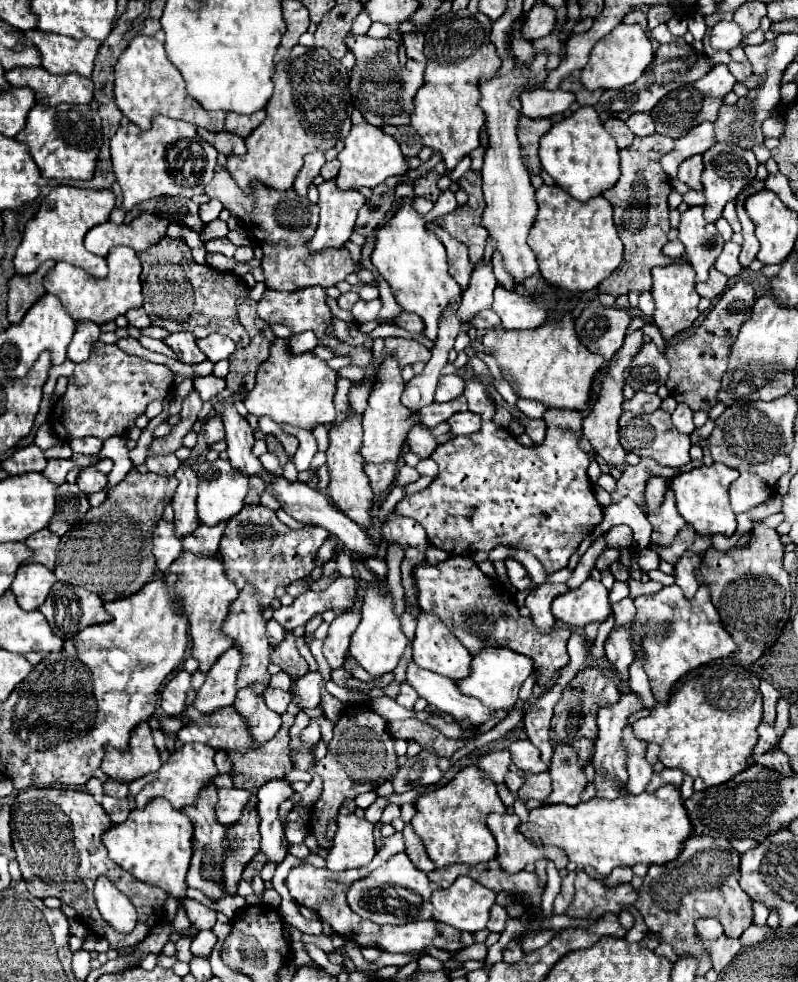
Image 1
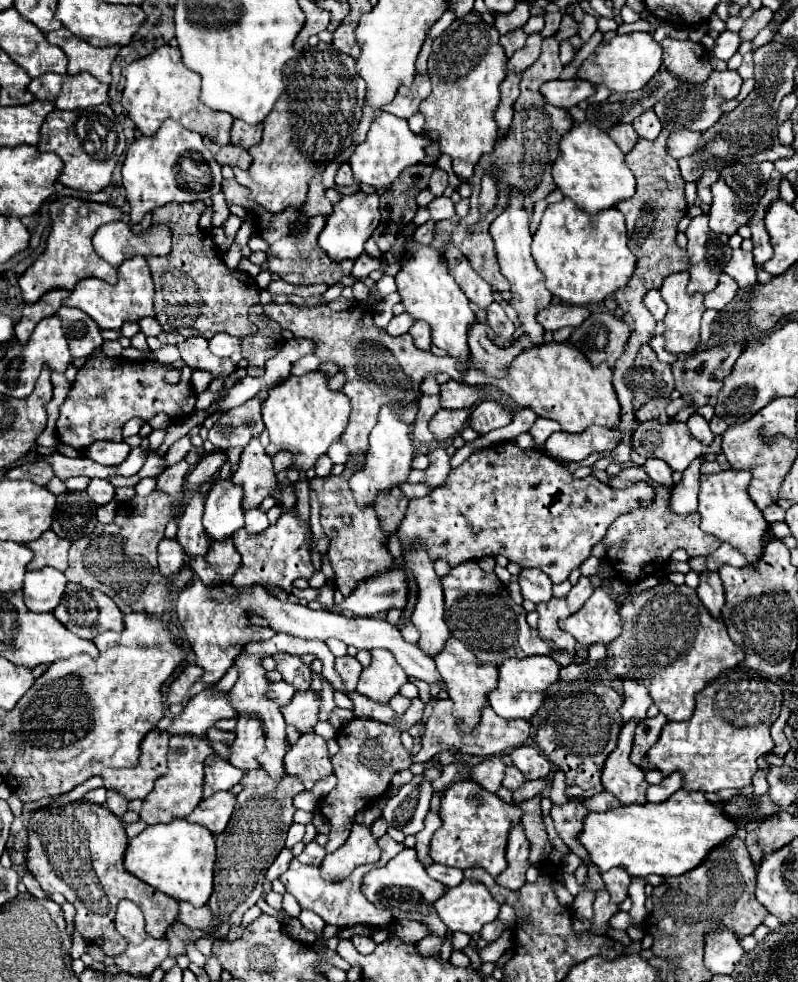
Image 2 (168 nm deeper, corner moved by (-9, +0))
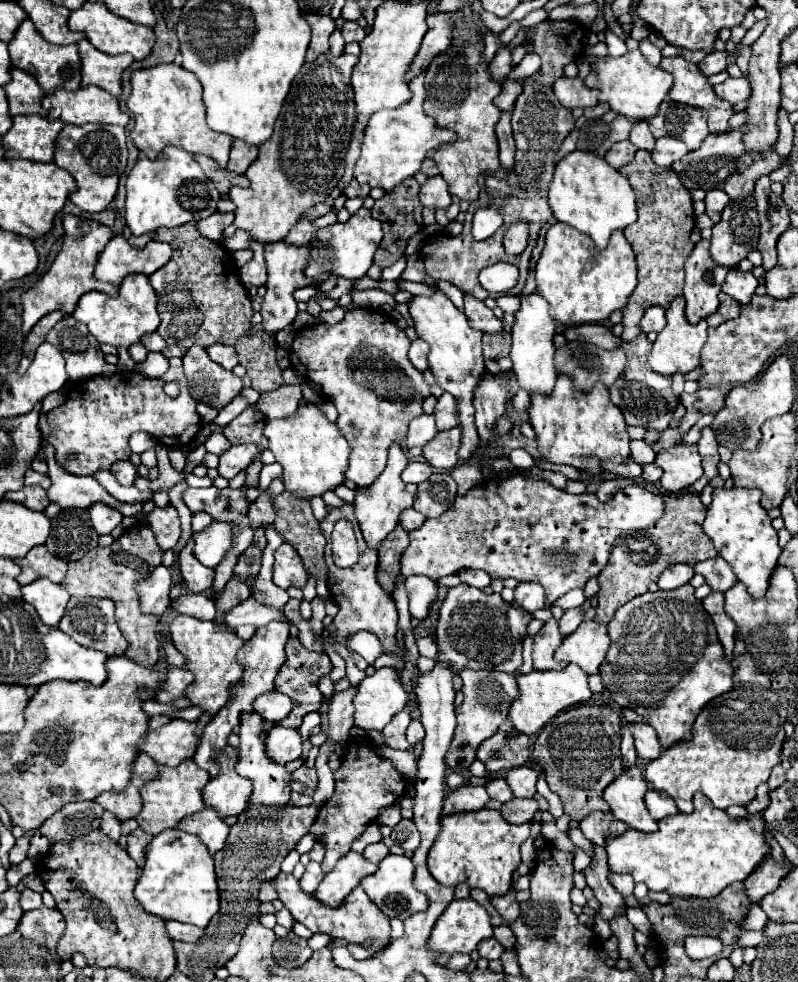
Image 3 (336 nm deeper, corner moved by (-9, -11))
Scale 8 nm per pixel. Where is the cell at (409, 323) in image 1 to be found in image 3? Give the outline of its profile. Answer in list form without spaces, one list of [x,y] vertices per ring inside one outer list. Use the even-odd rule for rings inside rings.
[[[417,339],[411,343],[411,349],[409,349],[409,359],[411,363],[419,369],[419,371],[427,371],[427,343],[423,339]]]

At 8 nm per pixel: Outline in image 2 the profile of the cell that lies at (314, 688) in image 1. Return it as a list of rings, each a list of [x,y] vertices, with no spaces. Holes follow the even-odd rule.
[[[297,690],[291,704],[283,706],[283,718],[287,720],[287,724],[293,724],[301,734],[313,732],[313,726],[319,720],[317,718],[319,704],[321,704],[321,692]]]

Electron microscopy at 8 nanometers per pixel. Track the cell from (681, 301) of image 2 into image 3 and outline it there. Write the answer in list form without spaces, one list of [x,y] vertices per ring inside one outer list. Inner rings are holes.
[[[677,297],[671,307],[667,309],[667,327],[657,335],[657,341],[653,343],[649,365],[653,371],[661,375],[675,375],[675,373],[689,373],[695,367],[699,367],[699,353],[707,339],[707,321],[699,321],[697,325],[689,325],[685,319],[685,301]]]

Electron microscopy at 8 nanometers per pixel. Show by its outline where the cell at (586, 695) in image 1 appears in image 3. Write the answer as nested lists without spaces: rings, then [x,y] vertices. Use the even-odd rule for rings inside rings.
[[[589,703],[559,713],[559,717],[551,719],[551,723],[547,723],[547,727],[543,727],[543,731],[537,735],[531,755],[543,767],[549,789],[563,801],[565,813],[571,817],[571,825],[577,827],[587,815],[595,811],[609,811],[603,791],[623,773],[619,743],[619,709]]]

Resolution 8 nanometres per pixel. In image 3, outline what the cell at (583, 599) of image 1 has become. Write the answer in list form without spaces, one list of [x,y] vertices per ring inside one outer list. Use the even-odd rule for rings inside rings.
[[[583,621],[575,633],[563,639],[561,647],[555,651],[557,661],[575,663],[587,675],[599,671],[609,649],[607,627],[597,621]]]

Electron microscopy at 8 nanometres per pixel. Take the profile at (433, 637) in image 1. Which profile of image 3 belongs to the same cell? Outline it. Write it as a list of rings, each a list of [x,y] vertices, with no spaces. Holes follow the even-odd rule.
[[[461,671],[459,673],[463,679],[463,705],[457,709],[457,727],[455,727],[455,737],[451,741],[451,747],[445,755],[445,765],[451,771],[467,771],[471,763],[477,759],[477,749],[479,745],[493,737],[497,729],[505,723],[509,707],[515,699],[519,699],[519,687],[517,679],[511,673],[495,673],[495,671]]]

